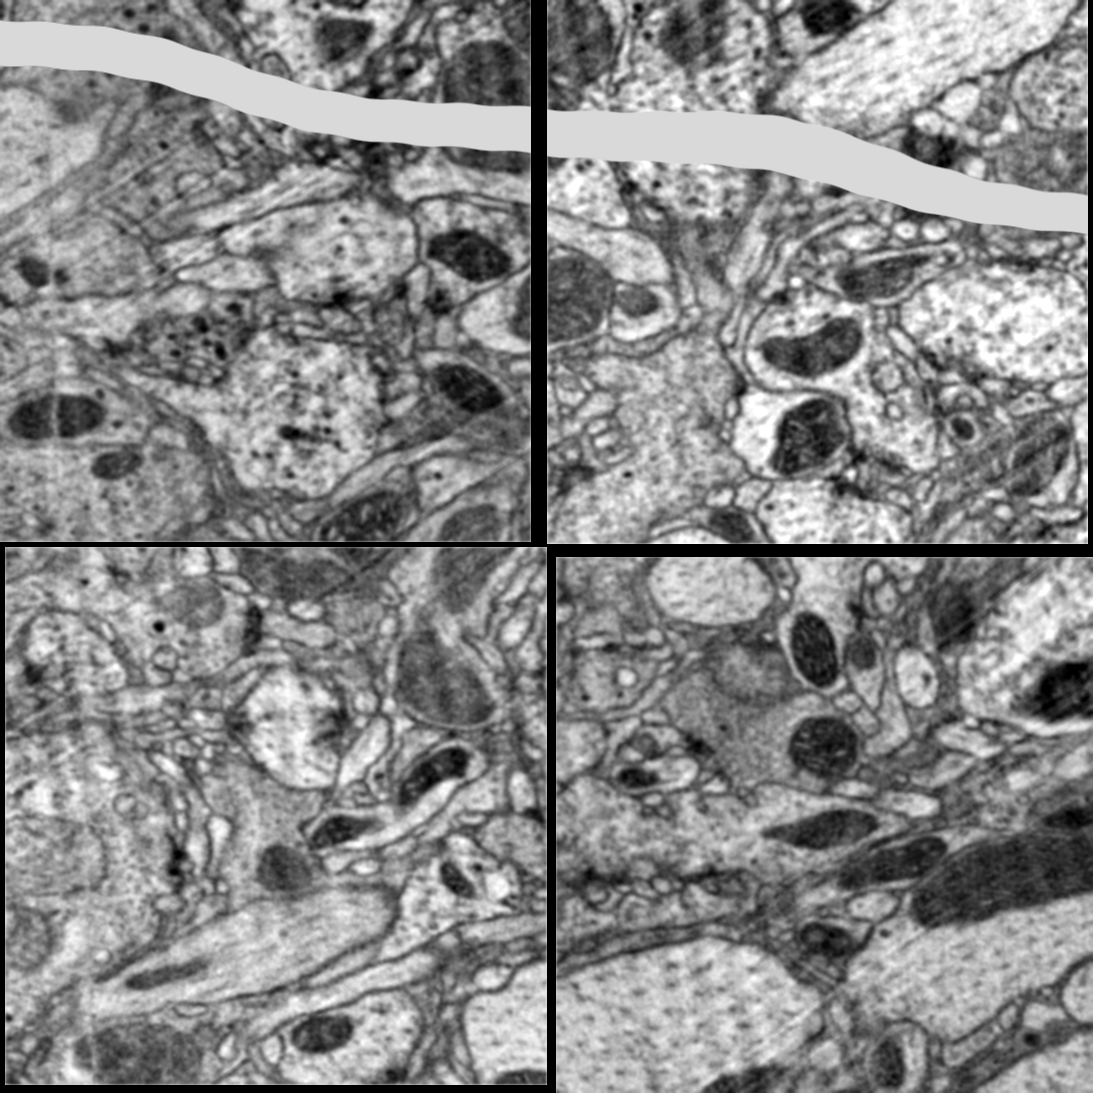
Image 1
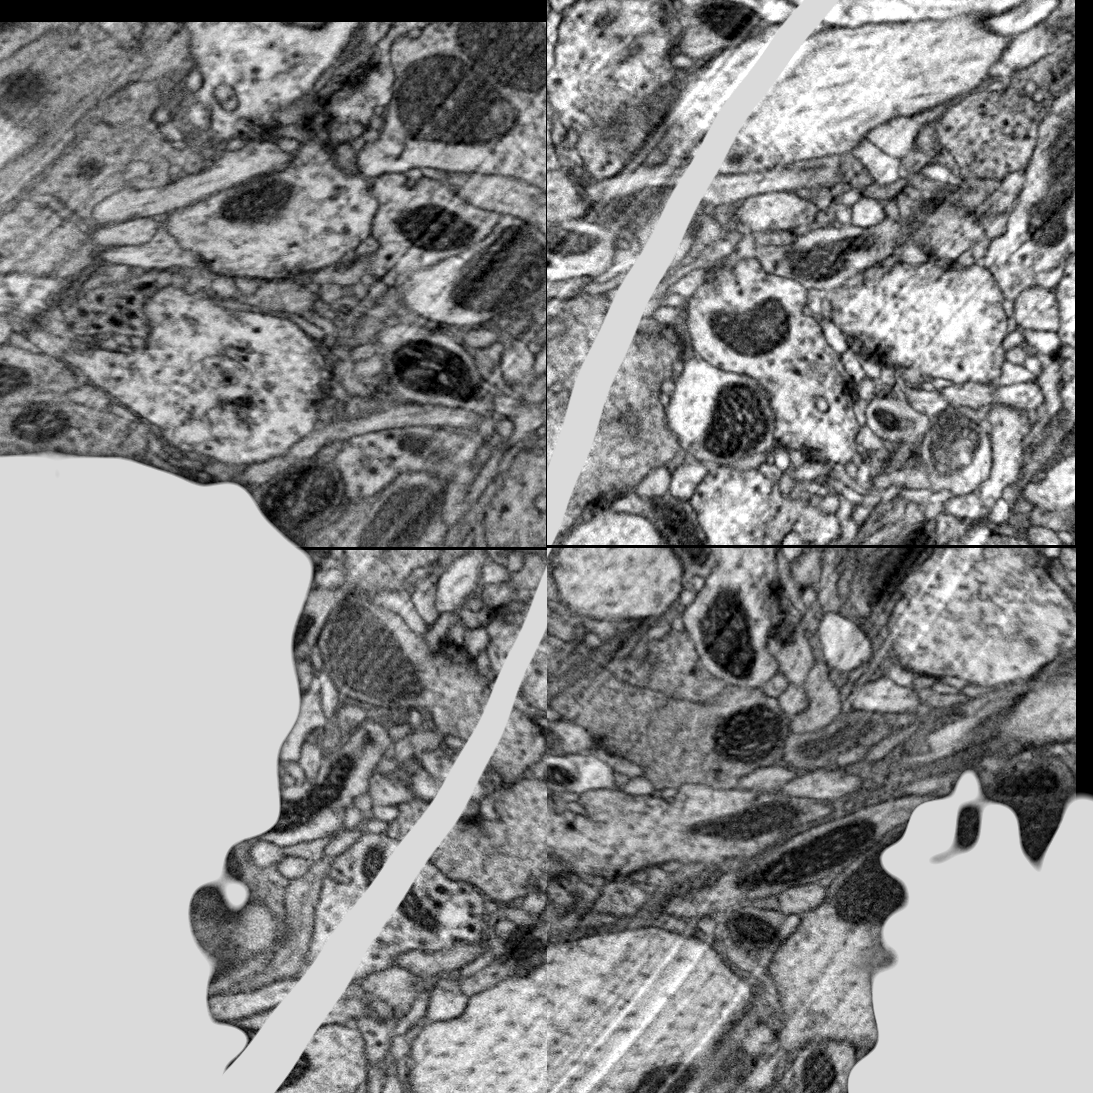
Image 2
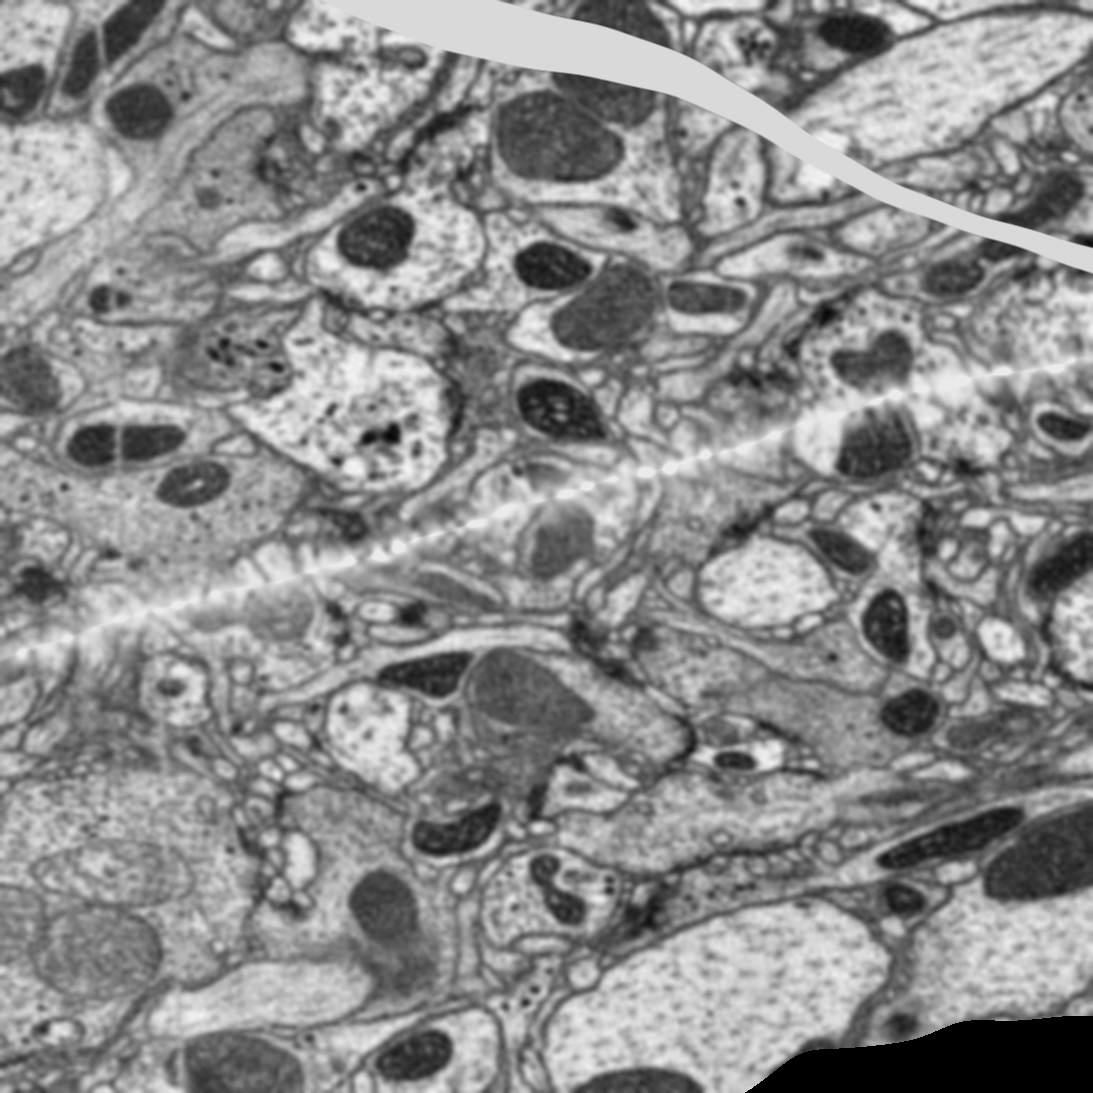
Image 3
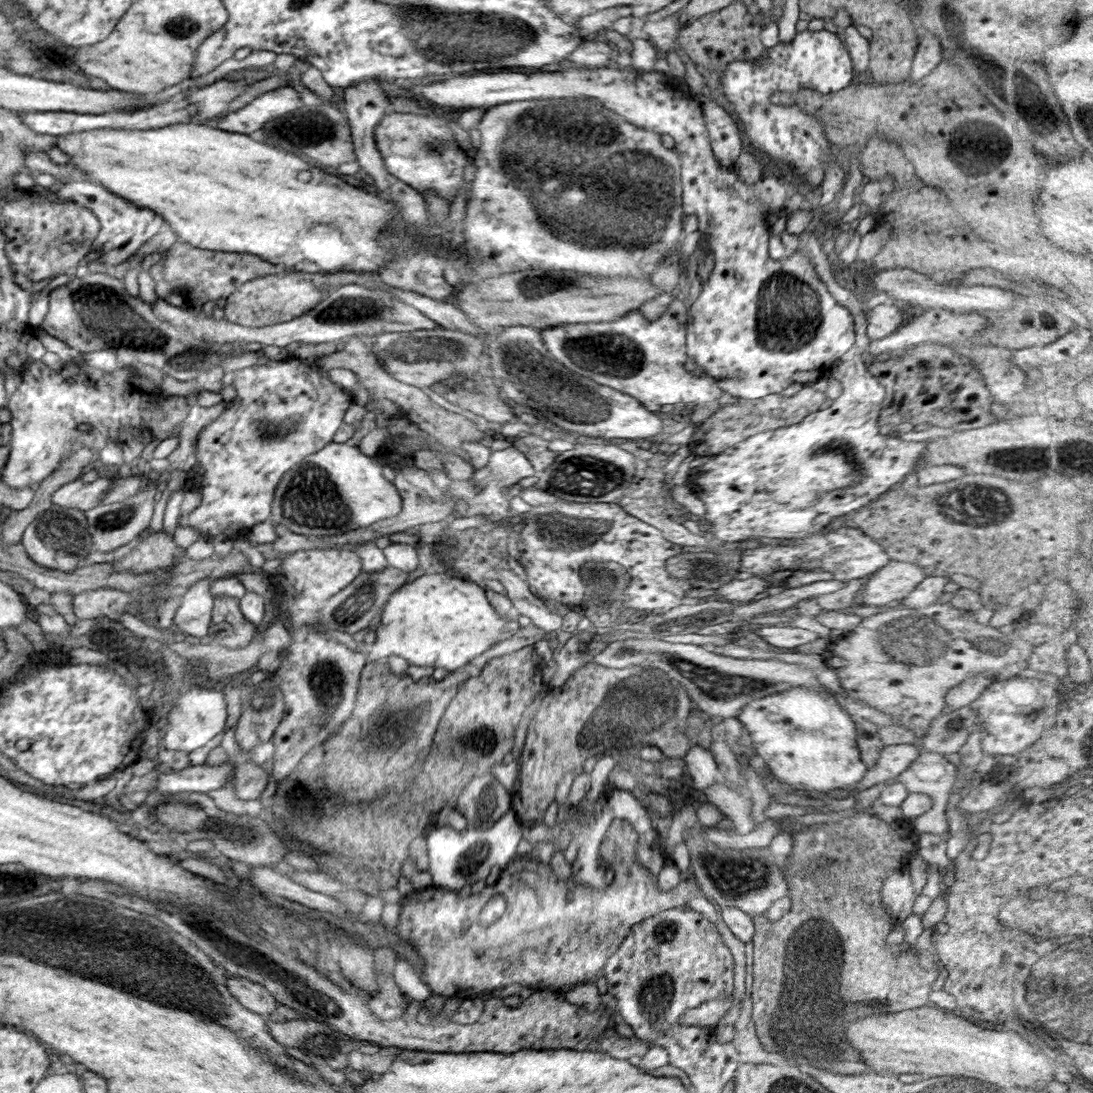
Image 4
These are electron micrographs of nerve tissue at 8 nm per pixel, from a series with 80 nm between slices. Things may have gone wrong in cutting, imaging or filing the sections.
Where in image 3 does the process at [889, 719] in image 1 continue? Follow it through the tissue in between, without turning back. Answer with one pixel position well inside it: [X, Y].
[980, 700]

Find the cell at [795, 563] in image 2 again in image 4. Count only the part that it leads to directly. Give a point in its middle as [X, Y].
[226, 627]

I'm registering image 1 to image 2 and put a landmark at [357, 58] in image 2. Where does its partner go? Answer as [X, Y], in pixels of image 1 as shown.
[405, 39]

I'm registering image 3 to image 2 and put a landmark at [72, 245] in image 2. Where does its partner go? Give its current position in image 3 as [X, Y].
[203, 283]

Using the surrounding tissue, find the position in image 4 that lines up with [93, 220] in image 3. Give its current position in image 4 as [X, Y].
[1041, 246]

